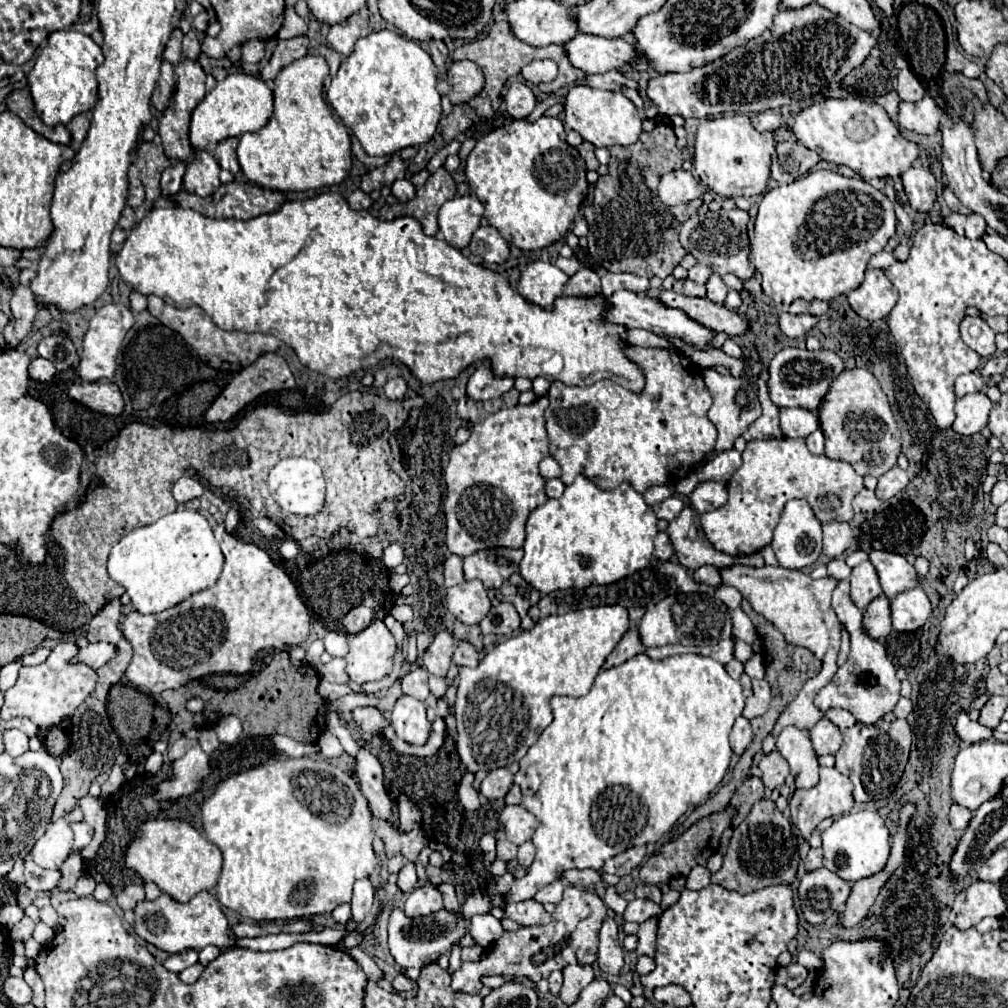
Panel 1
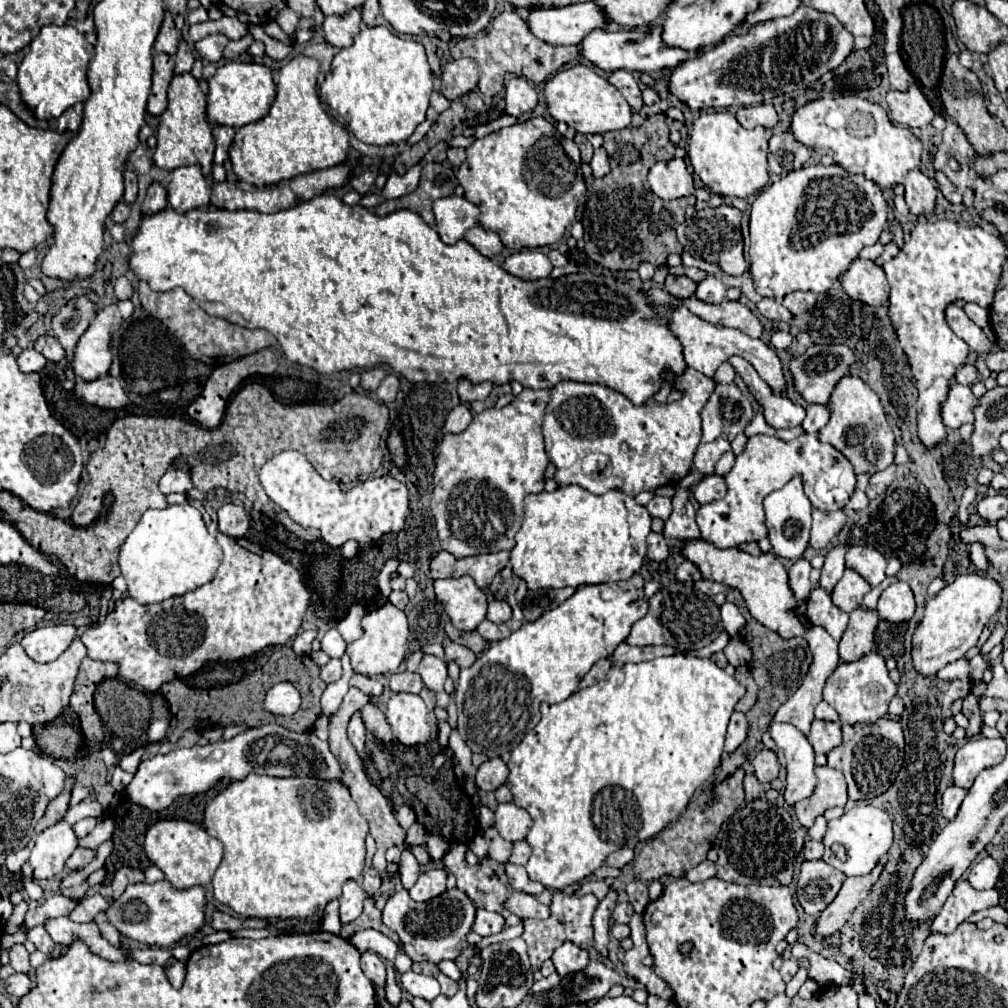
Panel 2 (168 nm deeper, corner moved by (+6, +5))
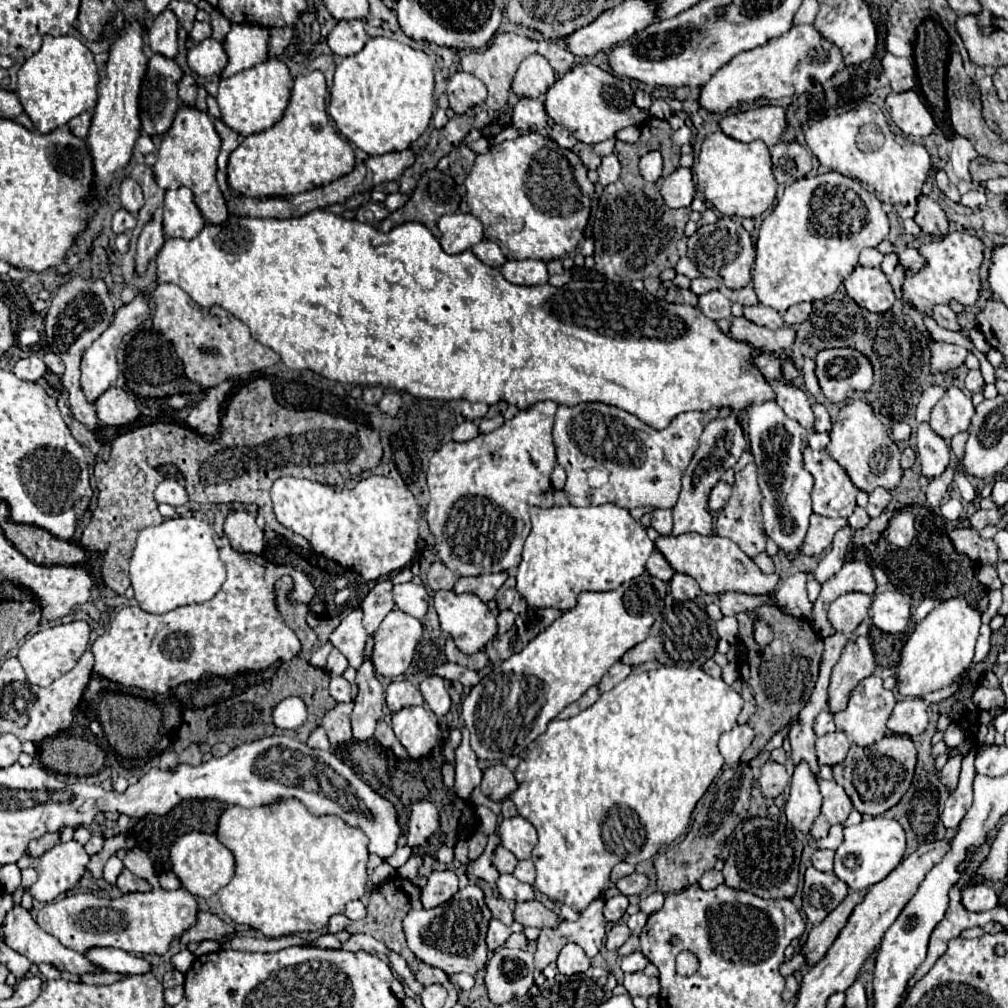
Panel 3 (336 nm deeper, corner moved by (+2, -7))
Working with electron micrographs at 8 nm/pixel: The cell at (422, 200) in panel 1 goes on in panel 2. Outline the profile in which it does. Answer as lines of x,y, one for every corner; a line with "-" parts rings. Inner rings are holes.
427,163
421,171
419,187
413,193
403,195
399,199
385,201
383,205
379,205
375,209
375,213
383,217
397,209
409,209
409,211
419,213
427,225
435,227
435,217
433,217
431,205
435,199
453,195
455,187
457,187
457,179
455,179
451,167
447,167
443,163

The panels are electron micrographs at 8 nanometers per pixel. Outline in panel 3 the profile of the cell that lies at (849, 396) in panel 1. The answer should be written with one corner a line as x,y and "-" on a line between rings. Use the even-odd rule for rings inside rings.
853,399
839,411
829,437
831,441
827,445
827,453
847,471
857,489
871,493
877,487
891,491
899,485
903,473
899,467
899,447
889,439
883,423
865,399

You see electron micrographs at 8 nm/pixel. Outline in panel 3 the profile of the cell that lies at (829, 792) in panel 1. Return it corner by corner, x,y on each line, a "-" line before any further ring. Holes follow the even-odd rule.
819,781
819,787
821,787
821,795
823,795
823,807
809,831
813,839
825,837
829,827
843,823
853,809
853,803
849,801
845,789
841,785
837,785
835,781

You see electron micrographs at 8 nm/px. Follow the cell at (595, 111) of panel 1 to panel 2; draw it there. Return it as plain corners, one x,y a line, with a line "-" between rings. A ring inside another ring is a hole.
573,65
555,73
545,83
545,99
553,119
565,121
577,133
593,135
593,133
607,133
615,129
625,129
631,123
631,107
625,97
613,87
605,77
601,77
595,69
585,65

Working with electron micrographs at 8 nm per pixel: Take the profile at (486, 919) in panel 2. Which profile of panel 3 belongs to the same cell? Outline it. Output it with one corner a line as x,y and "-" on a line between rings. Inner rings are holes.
491,919
489,931
487,931
487,947
489,947
489,951
495,951
497,947
501,947
507,941
509,935
511,935
511,929
507,925
503,925
497,919

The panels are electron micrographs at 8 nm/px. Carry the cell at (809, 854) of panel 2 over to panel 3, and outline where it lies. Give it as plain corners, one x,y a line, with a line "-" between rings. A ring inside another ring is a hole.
825,849
825,851
815,851
813,853
813,857
811,857
811,861
813,861
813,867
815,869
819,869
819,871
827,871
827,873
831,873
833,871
833,851
829,851
829,849

